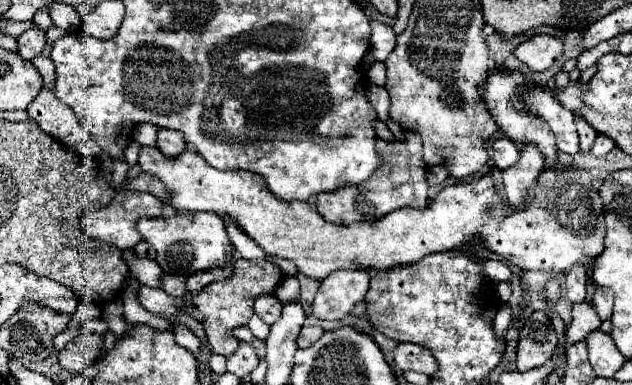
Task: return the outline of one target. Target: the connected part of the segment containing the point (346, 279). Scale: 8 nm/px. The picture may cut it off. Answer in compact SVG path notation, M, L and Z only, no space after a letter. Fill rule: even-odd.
M338 270L328 274L316 292L312 312L320 320L344 320L368 292L366 270Z

